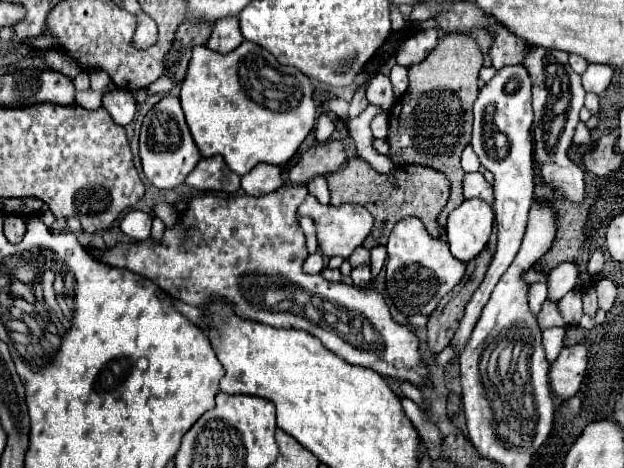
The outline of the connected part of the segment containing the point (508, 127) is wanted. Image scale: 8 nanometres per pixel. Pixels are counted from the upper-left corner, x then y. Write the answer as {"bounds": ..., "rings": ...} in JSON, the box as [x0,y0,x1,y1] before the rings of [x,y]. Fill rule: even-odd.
{"bounds":[448,64,534,378],"rings":[[[518,64],[518,66],[508,66],[502,68],[500,72],[496,72],[496,76],[492,78],[492,82],[484,84],[478,100],[474,104],[474,130],[472,130],[472,148],[476,152],[476,156],[480,158],[480,164],[490,170],[494,174],[494,210],[496,210],[496,222],[498,222],[498,244],[496,244],[496,252],[494,258],[488,266],[486,278],[480,284],[480,288],[474,292],[474,296],[470,298],[464,318],[460,320],[454,338],[450,340],[450,346],[454,350],[454,358],[448,364],[448,376],[456,378],[460,374],[460,354],[468,342],[468,338],[472,336],[472,330],[480,318],[482,306],[488,302],[494,286],[498,284],[498,280],[502,278],[504,270],[508,270],[508,266],[512,264],[512,258],[516,256],[516,250],[520,250],[520,242],[524,238],[524,230],[528,224],[528,210],[532,206],[532,194],[534,194],[534,158],[532,158],[532,150],[534,150],[534,140],[532,140],[532,90],[530,90],[530,74],[528,70]],[[484,116],[492,116],[492,124],[494,128],[498,128],[502,134],[508,136],[508,156],[504,160],[494,160],[492,154],[486,152],[484,148]]]}

